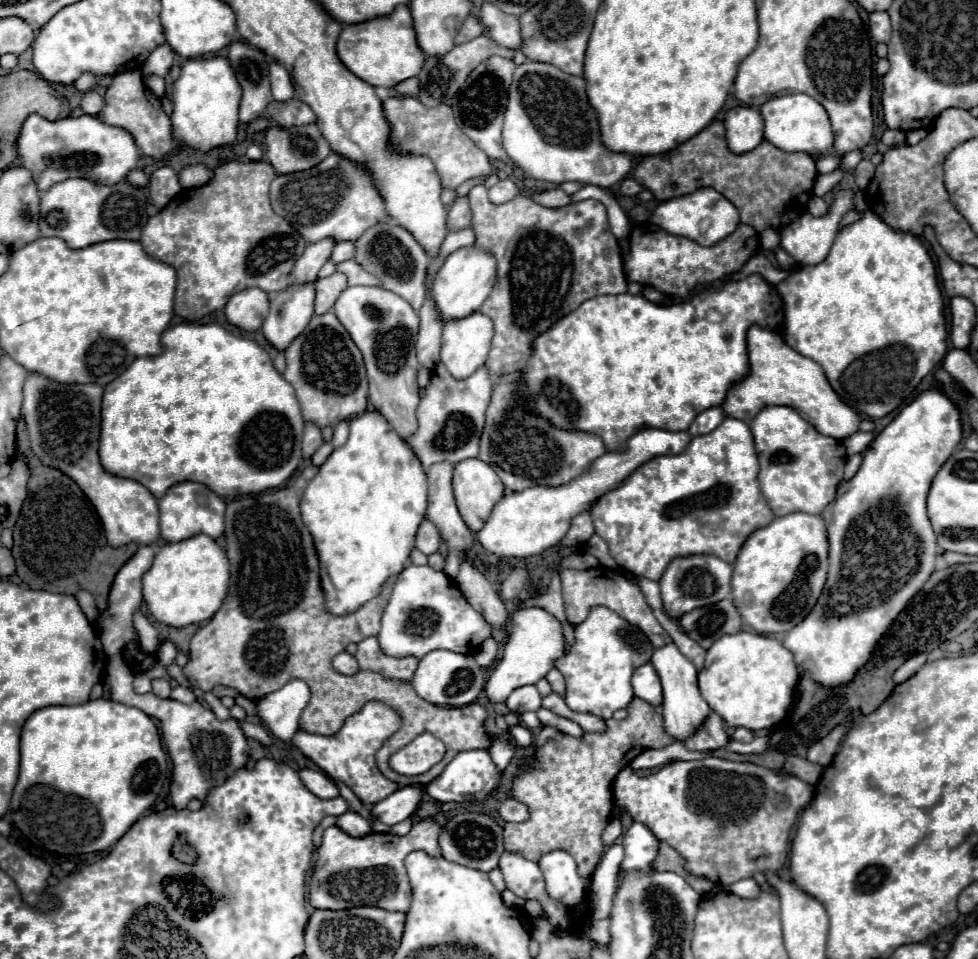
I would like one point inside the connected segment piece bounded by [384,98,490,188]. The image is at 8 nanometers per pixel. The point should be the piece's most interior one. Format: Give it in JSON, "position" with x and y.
{"position":[433,132]}

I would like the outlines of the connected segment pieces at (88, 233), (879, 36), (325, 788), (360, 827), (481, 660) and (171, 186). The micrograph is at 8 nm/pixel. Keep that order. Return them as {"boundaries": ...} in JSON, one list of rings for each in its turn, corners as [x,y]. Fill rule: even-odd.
{"boundaries":[[[[64,180],[54,184],[40,198],[40,232],[42,236],[62,238],[68,248],[86,248],[106,240],[140,240],[142,228],[148,222],[146,196],[142,188],[128,182],[114,186],[92,184],[90,180]]],[[[872,12],[870,14],[870,34],[876,42],[888,42],[892,28],[890,28],[890,18],[888,12]]],[[[302,770],[302,772],[300,772],[300,778],[304,780],[306,788],[308,788],[312,794],[316,794],[318,798],[330,800],[330,798],[338,798],[338,796],[340,796],[338,786],[336,786],[326,774],[322,774],[322,772]]],[[[348,810],[344,812],[342,816],[338,816],[338,822],[336,822],[338,828],[342,828],[344,832],[348,832],[350,836],[366,836],[368,832],[372,832],[370,824],[366,818],[362,818],[360,814]]],[[[486,638],[484,642],[482,642],[482,648],[480,648],[480,654],[476,654],[474,656],[474,660],[480,664],[480,666],[490,666],[492,662],[494,662],[494,658],[496,658],[496,652],[498,652],[498,644],[496,644],[496,640],[494,638]]],[[[164,166],[164,168],[158,168],[152,176],[150,176],[150,184],[148,184],[148,190],[150,190],[150,198],[152,198],[152,204],[162,210],[180,190],[180,180],[178,180],[178,174]]]]}

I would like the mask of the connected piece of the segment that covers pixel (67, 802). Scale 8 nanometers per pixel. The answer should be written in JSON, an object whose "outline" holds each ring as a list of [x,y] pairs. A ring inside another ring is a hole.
{"outline":[[[104,698],[76,706],[46,706],[36,710],[22,728],[20,778],[10,804],[12,820],[24,836],[54,842],[58,854],[98,852],[114,846],[154,804],[168,774],[158,728],[138,708]]]}

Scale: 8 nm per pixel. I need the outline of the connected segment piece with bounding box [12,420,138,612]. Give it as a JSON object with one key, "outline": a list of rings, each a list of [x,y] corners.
{"outline":[[[24,420],[18,422],[18,450],[24,452],[32,476],[28,482],[28,498],[12,530],[12,556],[16,560],[16,574],[32,590],[48,590],[74,596],[74,592],[86,588],[94,594],[98,610],[104,612],[108,608],[108,592],[116,572],[138,550],[138,546],[108,546],[100,518],[78,484],[62,470],[46,466],[40,458],[34,456]]]}

